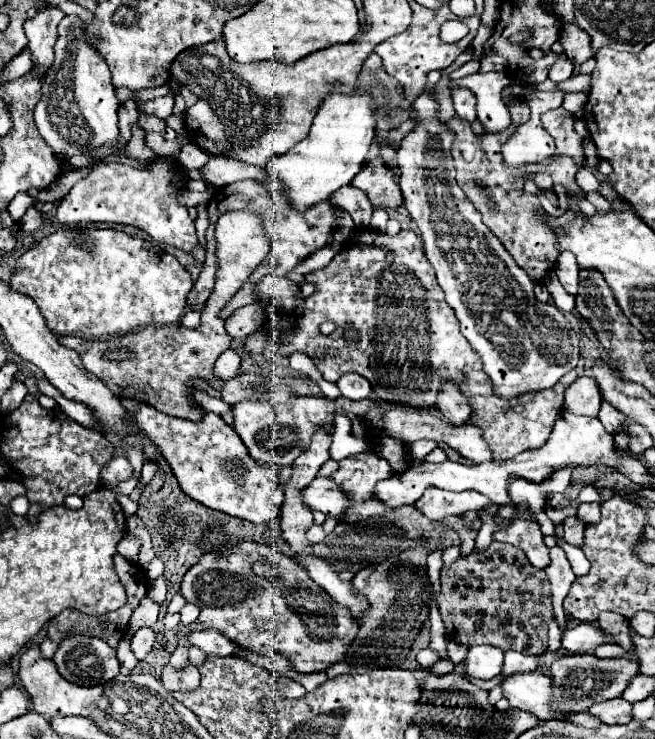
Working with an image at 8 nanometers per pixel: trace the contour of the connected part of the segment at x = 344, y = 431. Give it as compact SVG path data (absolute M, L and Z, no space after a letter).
M342 414L336 416L336 432L334 432L334 442L330 447L332 460L342 460L342 458L367 451L370 447L368 442L358 440L350 432L352 432L350 418L344 418Z

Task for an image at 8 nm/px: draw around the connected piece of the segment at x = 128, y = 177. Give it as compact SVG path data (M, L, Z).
M158 158L148 170L138 170L130 164L90 164L88 176L80 178L60 200L56 218L66 226L76 226L80 222L136 226L146 230L156 242L190 252L198 244L194 220L188 216L188 210L176 202L176 194L184 184L186 178L180 176L172 160Z

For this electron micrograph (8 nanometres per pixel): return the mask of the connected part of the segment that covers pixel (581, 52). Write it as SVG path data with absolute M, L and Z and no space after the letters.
M564 24L560 32L560 44L564 48L564 54L574 64L582 64L592 57L591 38L576 24Z

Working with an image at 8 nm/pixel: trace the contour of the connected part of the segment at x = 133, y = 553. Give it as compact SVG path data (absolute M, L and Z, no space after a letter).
M130 532L118 542L118 554L124 556L128 562L136 564L138 562L138 552L140 552L140 540L130 536Z

